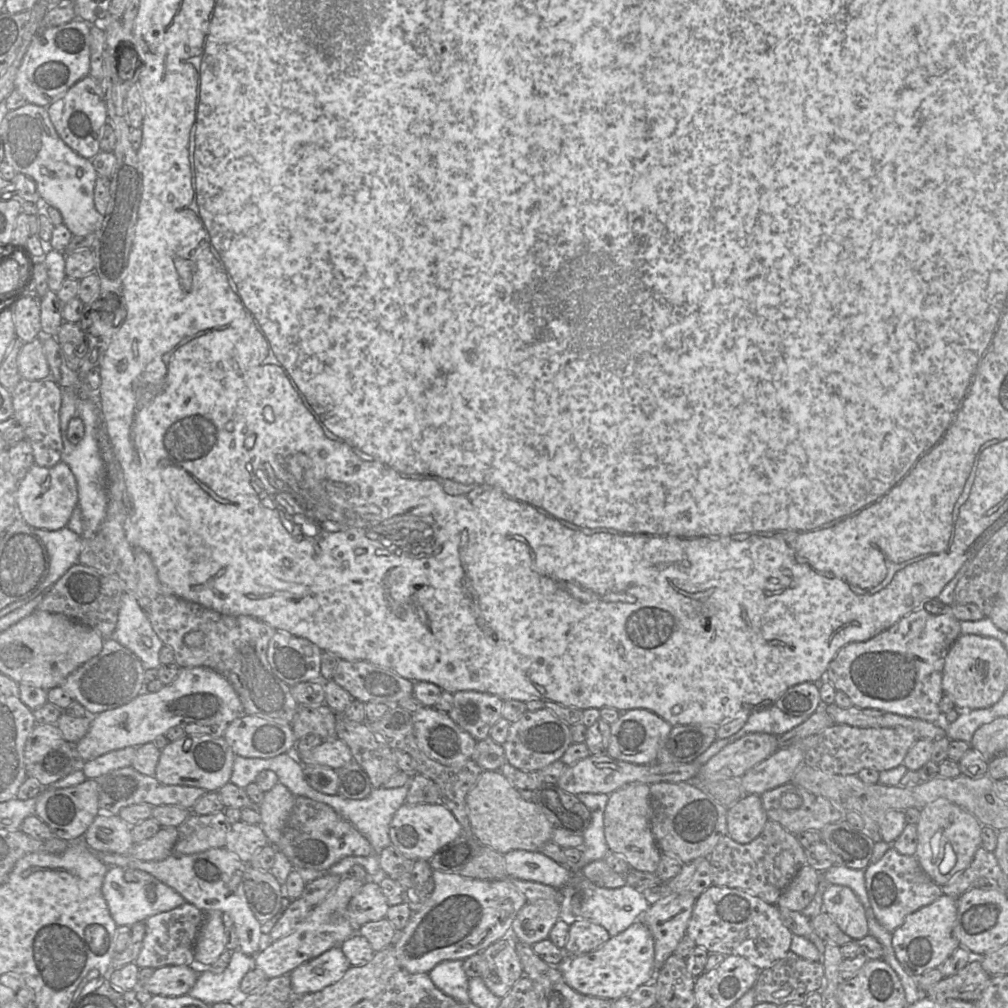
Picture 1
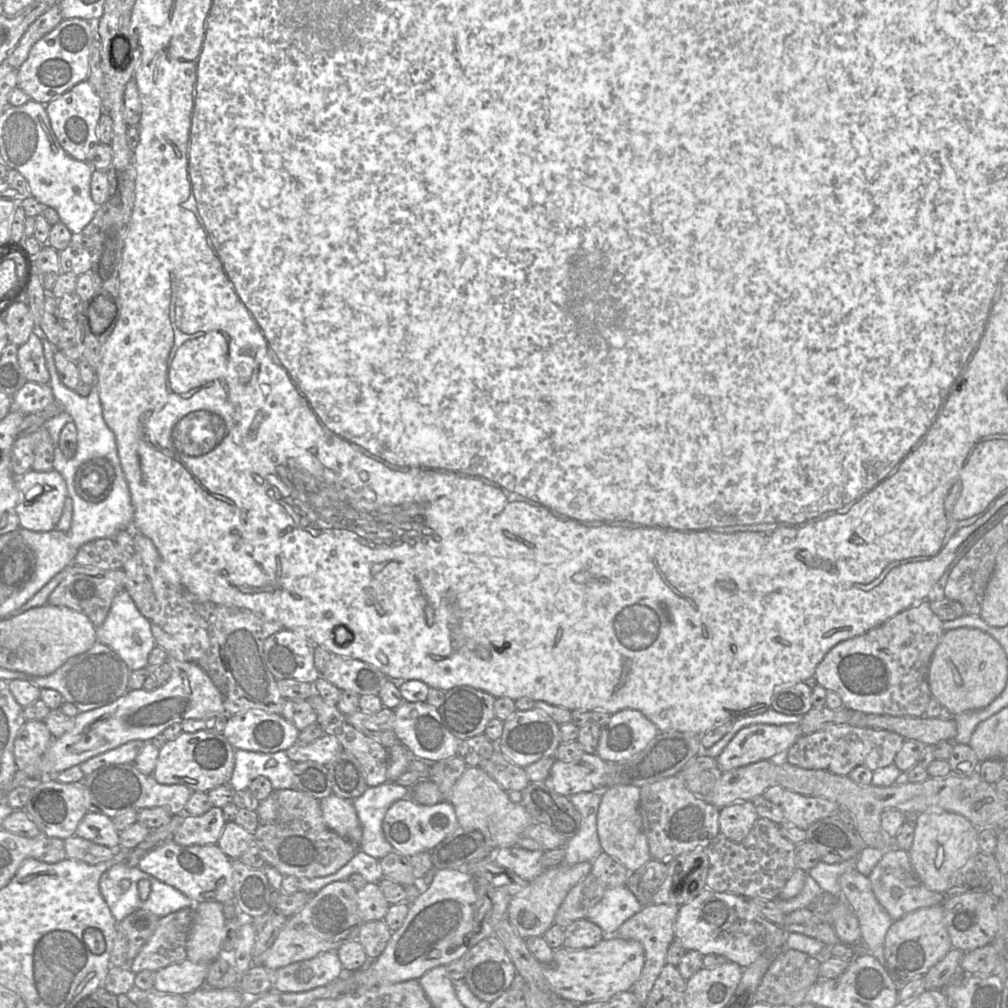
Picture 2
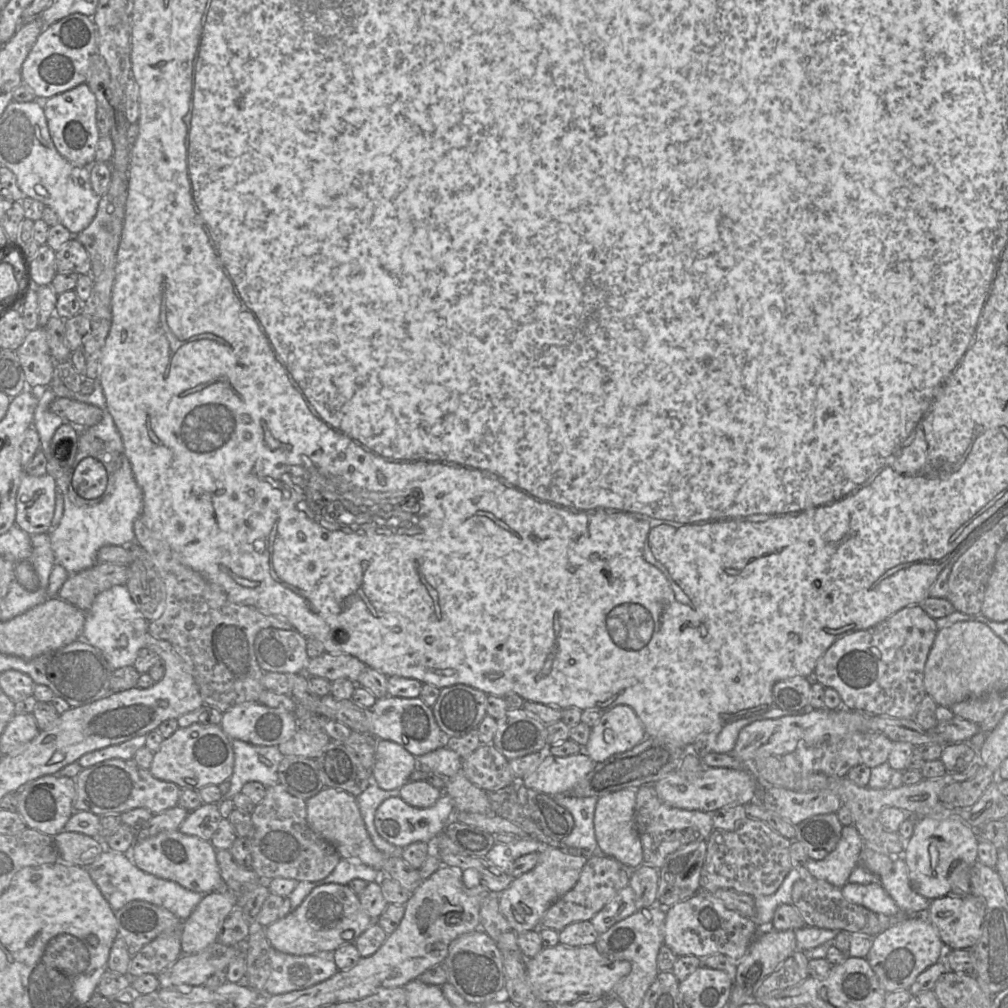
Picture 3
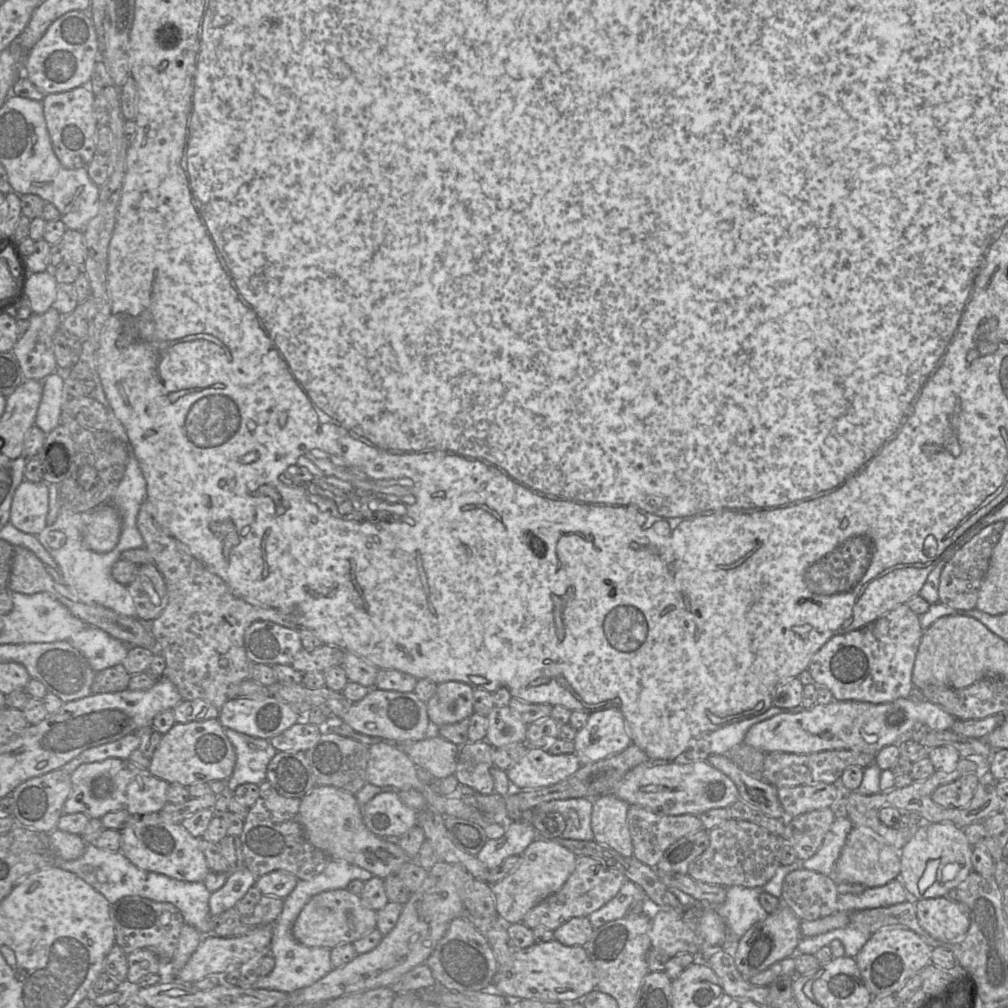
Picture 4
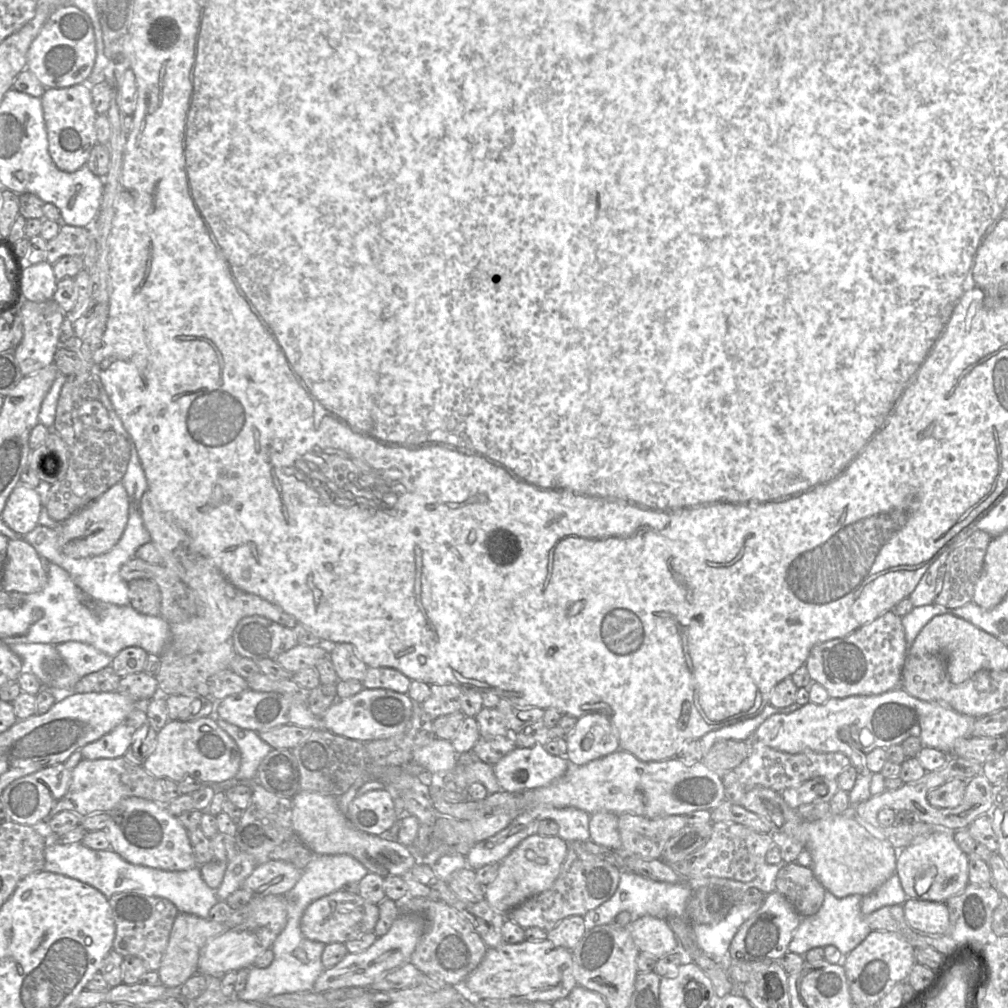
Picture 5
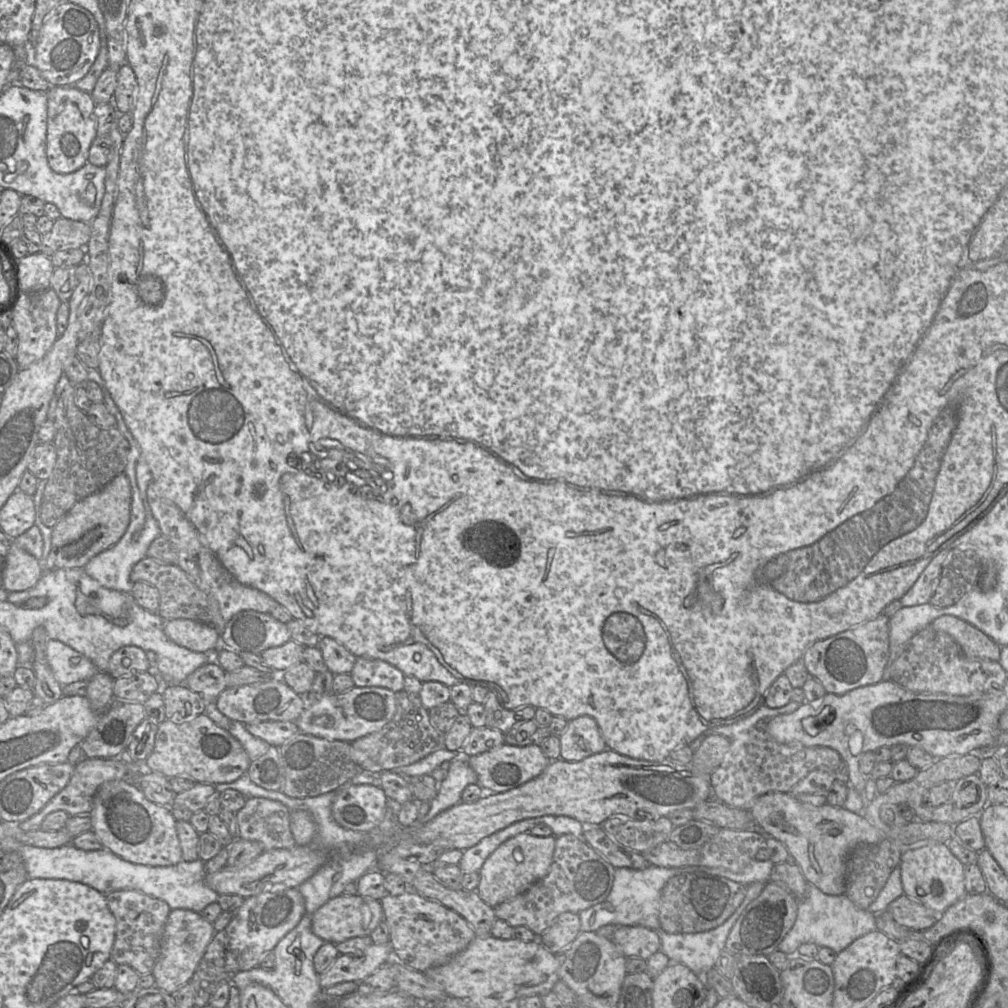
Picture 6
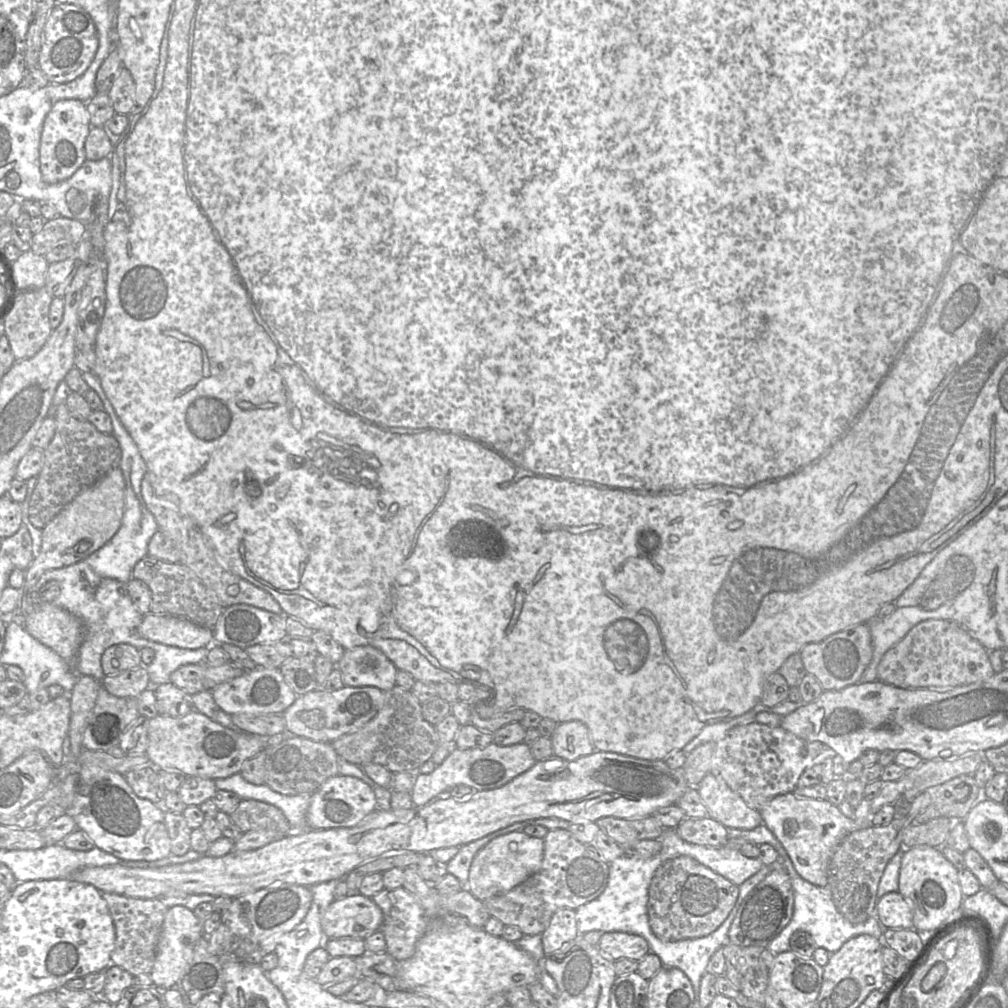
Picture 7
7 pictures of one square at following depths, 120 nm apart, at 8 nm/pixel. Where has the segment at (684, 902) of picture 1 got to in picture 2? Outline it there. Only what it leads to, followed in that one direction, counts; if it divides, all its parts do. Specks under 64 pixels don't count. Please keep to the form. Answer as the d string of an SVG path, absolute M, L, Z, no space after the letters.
M650 904L644 906L638 913L626 920L616 931L615 935L627 940L639 941L645 951L645 962L639 979L629 991L632 991L641 1005L643 1005L658 978L661 969L666 964L666 953L670 943L675 939L674 923L679 907L668 904Z

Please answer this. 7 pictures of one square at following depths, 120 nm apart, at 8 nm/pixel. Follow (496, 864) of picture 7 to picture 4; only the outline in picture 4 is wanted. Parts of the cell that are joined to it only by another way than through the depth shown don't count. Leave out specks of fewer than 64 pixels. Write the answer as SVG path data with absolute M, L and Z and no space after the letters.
M535 839L520 855L520 865L504 879L490 884L499 917L505 924L522 922L529 910L561 889L575 869L577 856L559 843Z

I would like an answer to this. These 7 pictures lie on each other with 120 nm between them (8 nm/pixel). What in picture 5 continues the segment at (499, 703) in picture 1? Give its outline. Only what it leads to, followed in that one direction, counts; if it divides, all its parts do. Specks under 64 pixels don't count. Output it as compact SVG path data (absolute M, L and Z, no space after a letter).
M432 684L431 694L421 703L421 706L432 720L461 711L462 690L453 684Z

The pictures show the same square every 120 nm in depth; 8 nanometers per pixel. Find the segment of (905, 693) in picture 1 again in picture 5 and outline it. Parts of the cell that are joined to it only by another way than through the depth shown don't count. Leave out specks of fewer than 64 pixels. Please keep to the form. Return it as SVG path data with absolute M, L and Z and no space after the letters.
M887 611L843 638L812 647L806 667L812 682L819 683L831 698L878 695L900 687L902 668L908 655L901 617Z

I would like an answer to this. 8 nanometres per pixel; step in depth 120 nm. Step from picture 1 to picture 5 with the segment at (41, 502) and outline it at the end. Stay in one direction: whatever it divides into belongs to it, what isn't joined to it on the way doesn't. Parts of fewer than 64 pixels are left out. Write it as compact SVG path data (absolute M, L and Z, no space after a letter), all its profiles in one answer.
M20 482L10 494L1 519L15 532L26 535L39 524L42 509L36 487Z

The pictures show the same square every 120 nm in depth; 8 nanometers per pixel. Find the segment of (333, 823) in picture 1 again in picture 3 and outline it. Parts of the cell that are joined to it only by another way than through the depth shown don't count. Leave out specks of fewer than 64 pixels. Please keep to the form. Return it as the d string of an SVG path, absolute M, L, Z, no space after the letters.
M276 785L266 788L264 799L255 806L251 813L252 829L247 838L252 852L252 870L259 877L290 878L300 881L315 882L329 876L342 859L336 848L317 836L307 822L306 800L290 794L284 786Z

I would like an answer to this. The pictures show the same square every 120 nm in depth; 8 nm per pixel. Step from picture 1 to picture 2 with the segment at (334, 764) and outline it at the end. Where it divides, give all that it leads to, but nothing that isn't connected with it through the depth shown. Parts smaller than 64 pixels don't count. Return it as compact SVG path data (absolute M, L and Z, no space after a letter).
M324 734L309 744L298 743L297 740L285 752L294 763L313 761L326 765L343 750L341 743L335 736Z

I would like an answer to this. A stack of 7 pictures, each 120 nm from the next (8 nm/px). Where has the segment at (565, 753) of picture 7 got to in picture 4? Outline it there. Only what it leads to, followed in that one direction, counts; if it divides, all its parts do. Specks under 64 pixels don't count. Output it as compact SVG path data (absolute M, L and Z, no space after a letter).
M617 709L593 712L574 740L575 754L582 765L624 751L632 744L623 714Z

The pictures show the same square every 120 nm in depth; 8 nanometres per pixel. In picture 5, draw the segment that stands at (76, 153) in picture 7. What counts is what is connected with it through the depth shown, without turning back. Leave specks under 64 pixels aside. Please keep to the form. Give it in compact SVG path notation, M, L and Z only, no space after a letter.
M76 84L65 88L46 88L41 97L48 136L49 154L56 167L64 172L75 172L86 166L92 149L97 144L96 119L91 86Z

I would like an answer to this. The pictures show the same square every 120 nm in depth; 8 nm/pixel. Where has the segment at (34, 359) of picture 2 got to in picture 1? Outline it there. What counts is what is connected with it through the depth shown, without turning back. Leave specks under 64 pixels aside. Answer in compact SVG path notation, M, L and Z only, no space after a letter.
M40 338L23 344L18 356L18 369L25 380L50 378L51 370Z

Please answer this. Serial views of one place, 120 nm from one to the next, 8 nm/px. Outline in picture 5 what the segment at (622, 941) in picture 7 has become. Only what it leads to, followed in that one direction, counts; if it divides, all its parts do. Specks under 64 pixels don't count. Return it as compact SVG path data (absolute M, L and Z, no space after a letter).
M654 916L635 918L629 925L635 945L640 952L660 959L679 948L677 938L668 922Z

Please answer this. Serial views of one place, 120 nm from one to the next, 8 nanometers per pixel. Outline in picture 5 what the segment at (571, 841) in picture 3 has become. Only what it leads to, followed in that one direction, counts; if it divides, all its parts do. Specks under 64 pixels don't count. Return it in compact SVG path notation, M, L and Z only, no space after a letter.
M539 807L538 813L535 812L535 815L535 819L538 821L554 820L559 826L557 835L566 842L591 840L589 833L591 814L581 809L574 807Z

